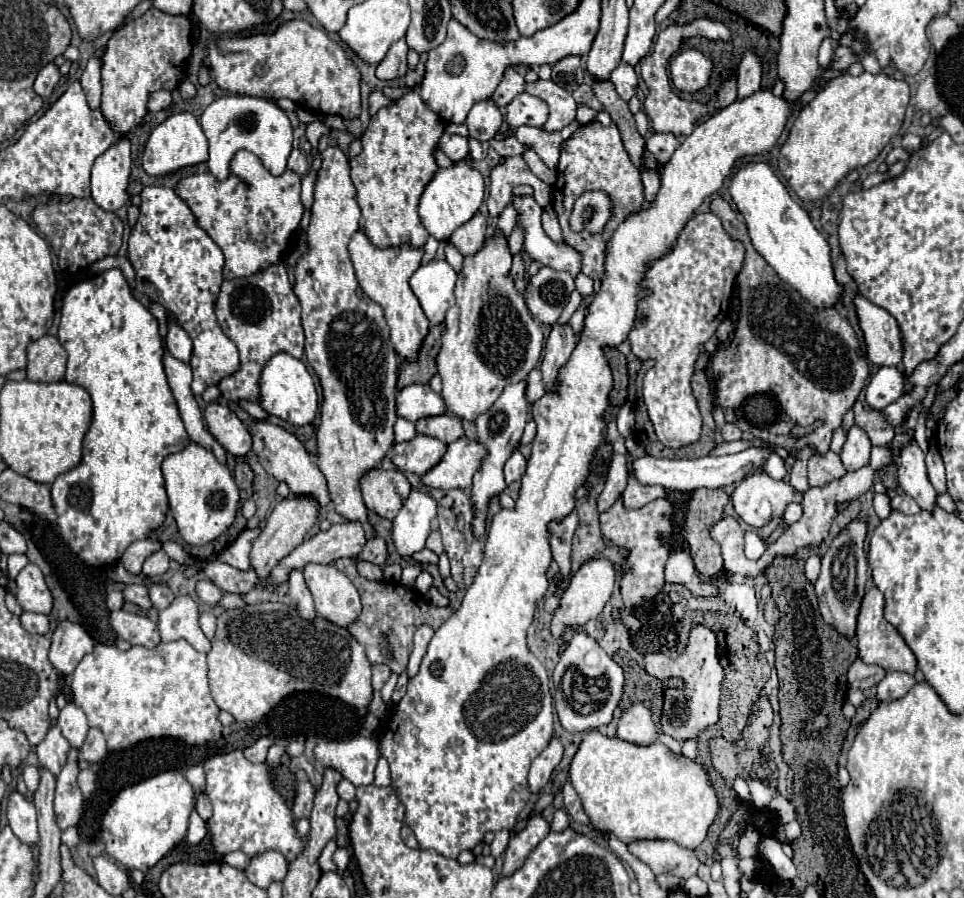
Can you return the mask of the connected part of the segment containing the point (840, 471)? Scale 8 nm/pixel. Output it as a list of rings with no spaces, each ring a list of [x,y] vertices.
[[[828,450],[826,454],[814,454],[808,460],[808,480],[810,486],[824,486],[836,478],[842,478],[846,474],[838,454]]]

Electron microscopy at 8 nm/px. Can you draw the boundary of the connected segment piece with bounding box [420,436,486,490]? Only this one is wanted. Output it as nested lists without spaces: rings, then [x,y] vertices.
[[[466,436],[448,444],[442,460],[430,468],[420,482],[426,488],[470,488],[472,476],[478,470],[482,458],[486,456],[486,448],[480,442],[474,442]]]

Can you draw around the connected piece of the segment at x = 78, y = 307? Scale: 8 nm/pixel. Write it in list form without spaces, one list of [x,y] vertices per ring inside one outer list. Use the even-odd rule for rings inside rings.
[[[118,268],[96,278],[84,280],[64,296],[58,340],[68,352],[66,382],[88,390],[94,402],[90,430],[84,438],[82,462],[52,484],[52,504],[58,516],[58,528],[64,542],[88,566],[104,568],[122,558],[124,550],[142,538],[148,538],[168,512],[168,496],[162,478],[162,460],[190,444],[178,406],[164,374],[164,348],[158,320],[134,296]]]

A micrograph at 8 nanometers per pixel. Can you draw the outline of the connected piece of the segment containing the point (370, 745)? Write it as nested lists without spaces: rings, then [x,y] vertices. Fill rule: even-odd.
[[[356,736],[340,742],[318,742],[314,746],[314,758],[324,768],[338,770],[354,786],[366,786],[374,782],[374,768],[380,754],[374,738]]]

